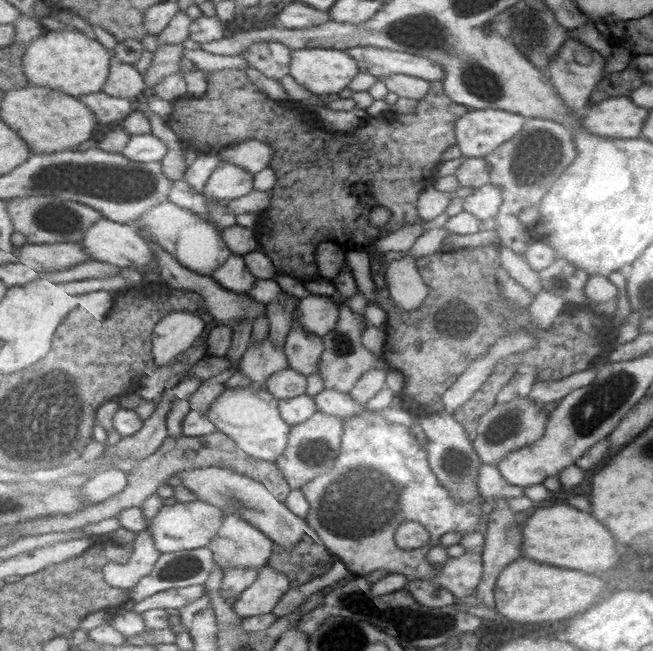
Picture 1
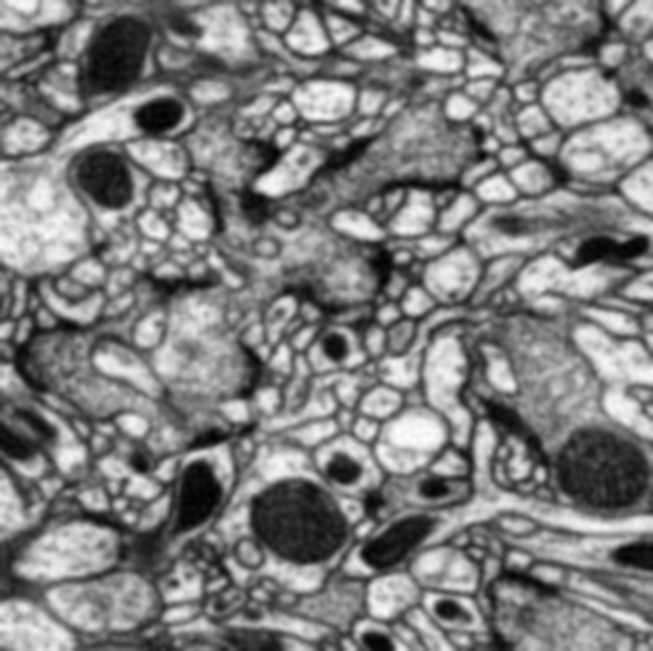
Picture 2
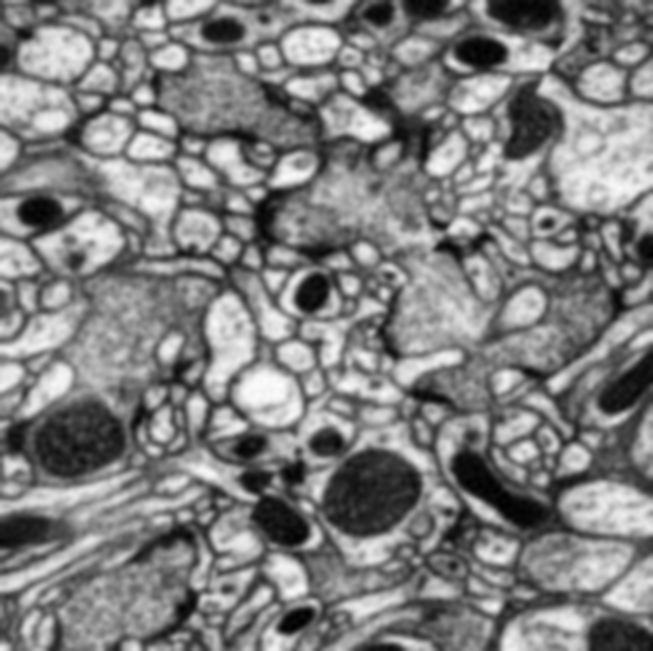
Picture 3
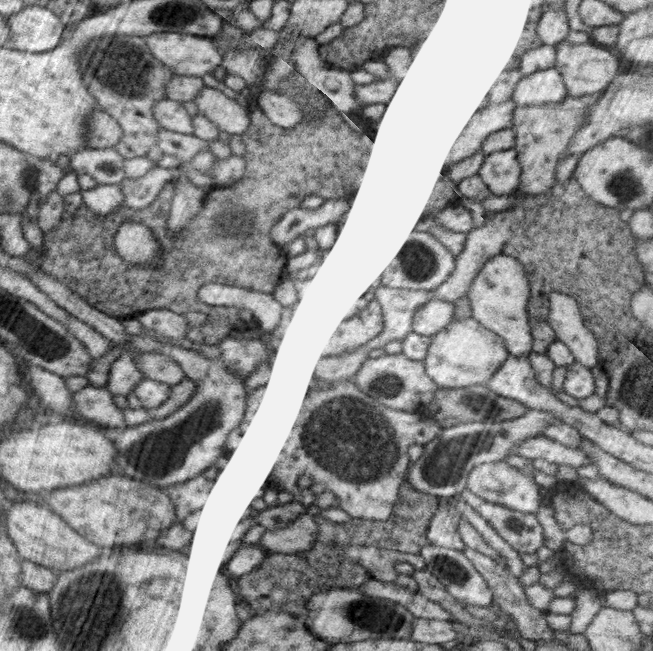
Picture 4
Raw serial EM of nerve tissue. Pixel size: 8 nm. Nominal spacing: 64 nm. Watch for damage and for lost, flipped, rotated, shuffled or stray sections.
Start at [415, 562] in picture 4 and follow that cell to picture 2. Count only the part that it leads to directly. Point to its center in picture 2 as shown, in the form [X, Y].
[253, 617]

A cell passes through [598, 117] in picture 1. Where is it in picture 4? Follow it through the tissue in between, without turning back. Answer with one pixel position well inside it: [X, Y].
[34, 30]

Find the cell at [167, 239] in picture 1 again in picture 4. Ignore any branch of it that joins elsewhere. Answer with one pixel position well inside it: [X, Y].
[500, 171]

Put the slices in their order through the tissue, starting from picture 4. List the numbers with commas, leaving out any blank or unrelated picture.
4, 3, 2, 1

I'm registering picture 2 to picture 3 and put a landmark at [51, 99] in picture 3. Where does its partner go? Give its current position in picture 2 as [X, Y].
[584, 139]

